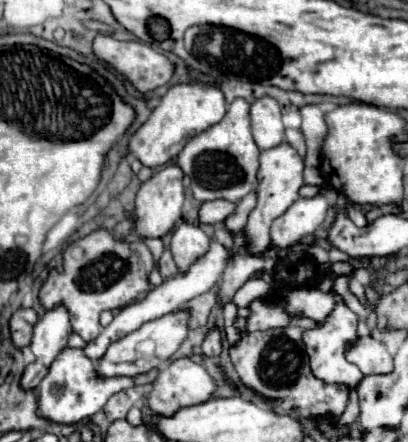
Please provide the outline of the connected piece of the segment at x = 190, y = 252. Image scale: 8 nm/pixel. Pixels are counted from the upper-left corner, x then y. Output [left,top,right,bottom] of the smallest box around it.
[170,222,210,270]

